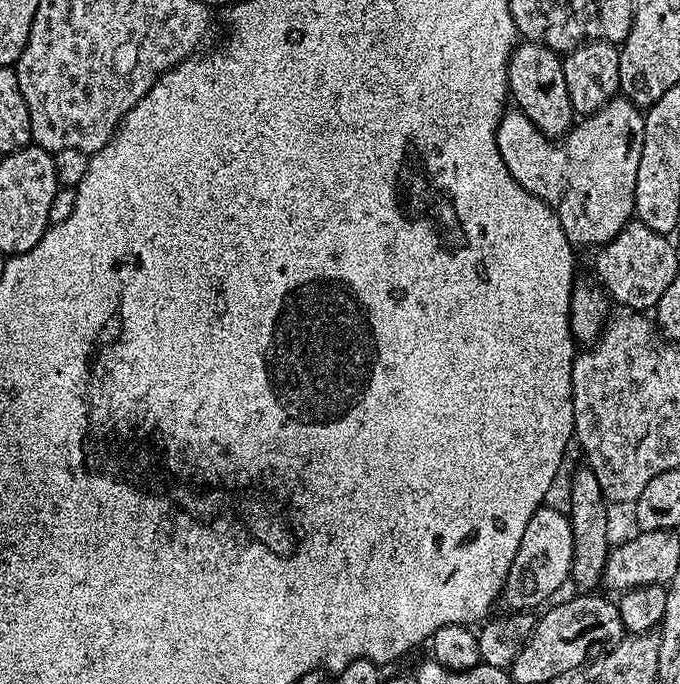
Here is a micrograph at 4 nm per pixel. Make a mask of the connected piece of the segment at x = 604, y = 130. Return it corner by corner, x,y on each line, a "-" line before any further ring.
623,98
611,100
602,111
595,112
593,116
583,117
563,137
562,142
553,142
542,135
530,122
530,118
526,118
519,110
505,111
496,131
496,145
506,170
515,180
536,180
530,184
531,191
543,196
555,208
556,216
562,222
562,230
573,246
608,244
633,219
636,211
638,162
642,158
643,141
644,112

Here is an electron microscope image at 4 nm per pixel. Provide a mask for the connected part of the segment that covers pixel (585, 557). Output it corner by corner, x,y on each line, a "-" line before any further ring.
581,466
576,473
572,476
572,512
570,511
570,519
572,521
572,537
574,538
574,558
572,559
572,574
570,577
571,587
576,587
575,591
580,594
592,594
601,587
604,579
604,567
608,561
608,554
610,551
610,543
608,544
608,508
609,505
606,503
605,496
602,490
599,488
598,479
594,476
594,470
587,466

